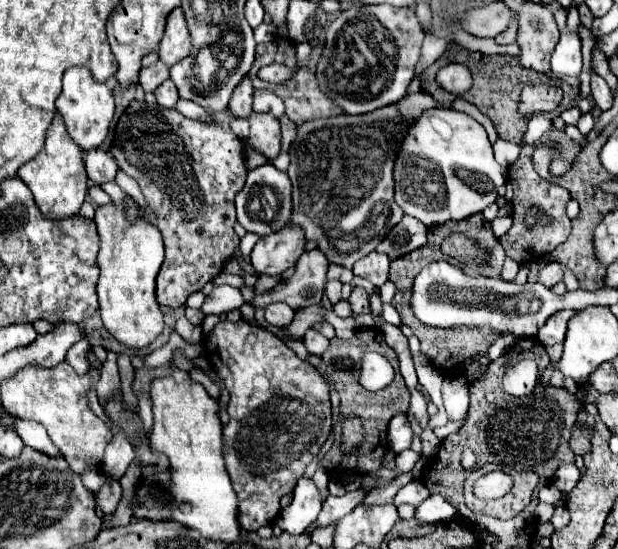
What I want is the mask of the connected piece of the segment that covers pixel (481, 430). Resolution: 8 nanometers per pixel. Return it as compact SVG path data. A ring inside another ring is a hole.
M534 337L518 339L514 347L510 347L502 357L492 361L480 373L480 377L470 383L470 413L466 423L460 431L446 437L440 445L438 457L442 459L442 465L446 461L458 461L460 449L464 445L472 445L478 451L478 467L482 467L484 463L498 463L510 469L536 471L540 475L540 485L548 485L560 463L574 461L574 453L568 441L580 409L578 399L566 389L556 387L538 387L530 397L506 395L500 385L504 367L508 363L518 363L520 359L534 359L540 371L544 371L550 363L544 345L538 343Z

